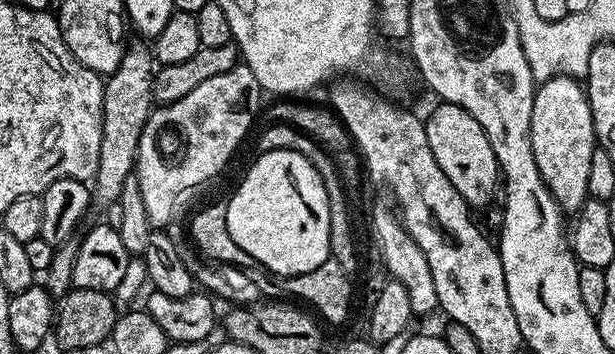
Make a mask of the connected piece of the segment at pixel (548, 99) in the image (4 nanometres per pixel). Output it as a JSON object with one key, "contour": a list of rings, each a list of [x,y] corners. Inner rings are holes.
{"contour":[[[555,75],[553,79],[545,79],[537,86],[530,117],[530,141],[534,149],[534,165],[538,167],[538,173],[542,173],[542,181],[546,185],[546,189],[550,189],[561,212],[575,213],[584,200],[589,198],[590,157],[598,149],[594,137],[594,125],[590,117],[588,97],[583,86],[575,78]]]}

